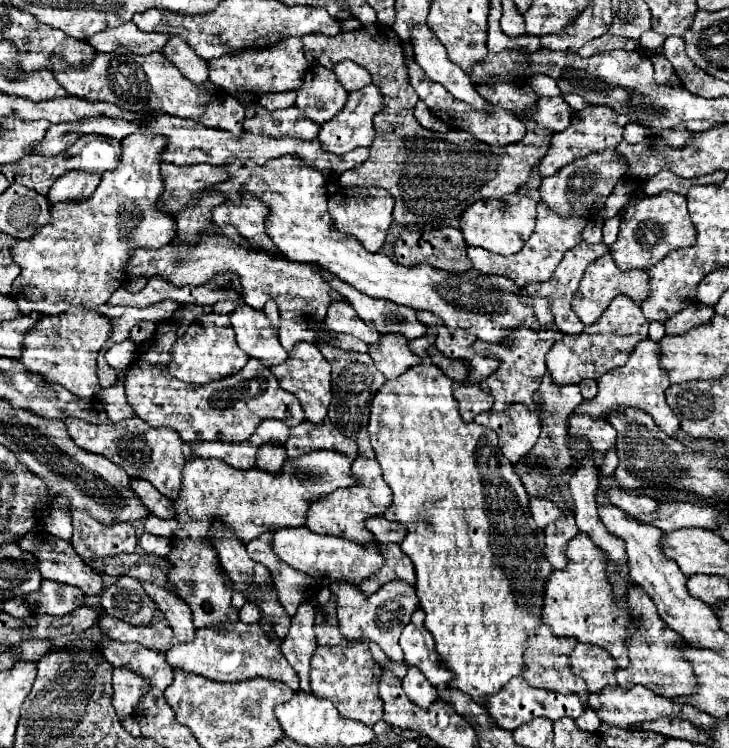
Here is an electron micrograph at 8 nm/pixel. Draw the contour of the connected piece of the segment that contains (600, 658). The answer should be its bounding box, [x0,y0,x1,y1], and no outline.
[570,643,616,693]

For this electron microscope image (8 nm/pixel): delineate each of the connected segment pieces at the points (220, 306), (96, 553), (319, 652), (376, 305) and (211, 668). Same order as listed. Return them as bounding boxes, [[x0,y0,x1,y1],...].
[[212,299,245,315],[72,511,138,561],[310,645,384,725],[324,273,416,321],[166,625,298,689]]

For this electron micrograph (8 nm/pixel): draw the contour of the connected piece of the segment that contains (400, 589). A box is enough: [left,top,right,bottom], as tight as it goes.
[330,581,418,661]

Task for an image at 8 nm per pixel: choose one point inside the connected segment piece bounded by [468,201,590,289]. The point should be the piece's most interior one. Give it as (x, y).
(554, 235)

